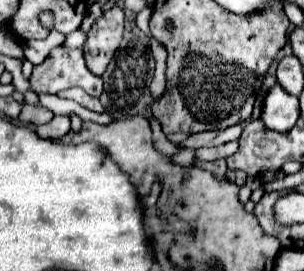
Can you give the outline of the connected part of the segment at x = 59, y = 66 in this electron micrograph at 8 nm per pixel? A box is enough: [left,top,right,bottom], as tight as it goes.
[29,46,103,98]

